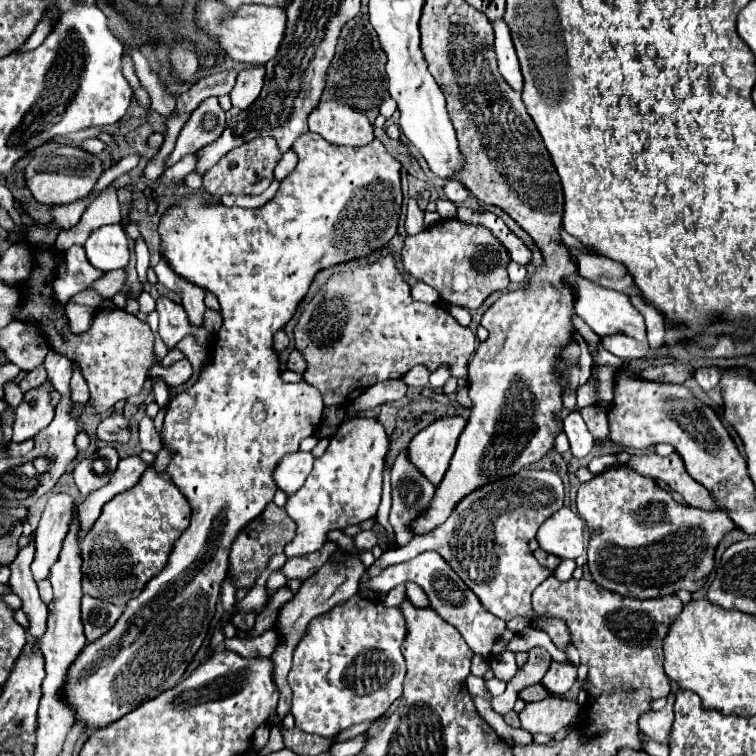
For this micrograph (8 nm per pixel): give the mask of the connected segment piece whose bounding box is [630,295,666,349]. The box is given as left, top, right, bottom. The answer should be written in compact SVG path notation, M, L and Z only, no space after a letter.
M634 295L630 297L632 305L644 315L646 319L646 331L648 331L648 343L652 349L658 349L658 347L664 347L666 345L666 339L664 339L664 317L660 311L656 311L652 305L644 303L644 299L640 295Z

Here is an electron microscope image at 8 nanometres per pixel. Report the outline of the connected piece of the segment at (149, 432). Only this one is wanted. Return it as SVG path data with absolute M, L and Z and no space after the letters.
M144 417L140 421L140 443L142 443L142 450L150 453L158 453L162 449L162 439L156 433L154 421L150 417Z

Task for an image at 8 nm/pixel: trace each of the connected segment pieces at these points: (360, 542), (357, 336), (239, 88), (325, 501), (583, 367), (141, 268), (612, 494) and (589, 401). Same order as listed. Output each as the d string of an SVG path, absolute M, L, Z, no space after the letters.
M362 531L360 535L354 537L354 541L356 541L356 547L360 549L372 549L376 545L376 535L372 531Z
M388 253L366 267L332 275L304 307L294 329L294 347L302 351L308 365L304 381L322 393L324 405L346 407L374 383L402 379L414 365L424 365L430 373L448 365L452 377L468 381L468 361L476 351L476 335L470 327L462 327L442 305L414 301L410 297L410 285L396 267L394 253Z
M264 67L242 69L236 79L236 87L230 93L232 105L238 109L248 109L248 105L252 105L252 101L256 101L256 97L260 95L262 85L264 85Z
M352 417L352 419L342 421L338 433L330 439L330 445L324 451L324 455L314 461L314 469L308 475L300 493L294 493L292 499L288 499L288 503L286 503L286 511L298 527L294 541L284 547L286 557L314 553L328 541L328 537L326 537L328 531L332 531L332 529L342 531L350 525L358 525L366 519L376 517L376 511L380 505L380 495L382 495L382 469L384 469L386 451L388 451L388 437L384 433L384 427L376 419Z
M574 330L572 332L572 337L577 343L580 345L580 350L581 350L581 356L580 356L580 382L579 385L582 386L584 385L590 375L591 375L591 366L592 366L592 357L588 351L588 347L584 339L582 339L582 335L578 333L577 330Z
M142 237L137 239L134 244L136 254L136 271L142 287L147 282L147 271L150 268L150 252Z
M614 465L598 473L588 483L582 483L576 497L578 515L586 521L590 531L588 543L588 567L592 579L614 593L632 599L652 599L674 595L678 589L690 593L704 587L714 569L714 551L720 539L736 529L732 519L720 511L702 511L694 507L684 507L672 499L668 491L656 485L654 479L642 477L626 465Z
M590 377L590 381L578 389L578 403L576 403L576 409L582 409L582 407L588 407L588 405L594 405L594 395L596 395L596 381L594 377Z

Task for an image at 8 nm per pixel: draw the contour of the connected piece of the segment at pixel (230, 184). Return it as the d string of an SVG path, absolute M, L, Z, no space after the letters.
M272 137L256 139L244 143L240 149L232 149L220 165L214 165L204 173L204 187L212 197L222 197L222 195L260 195L268 189L268 185L274 181L274 167L280 161L282 153L278 151L278 145Z

